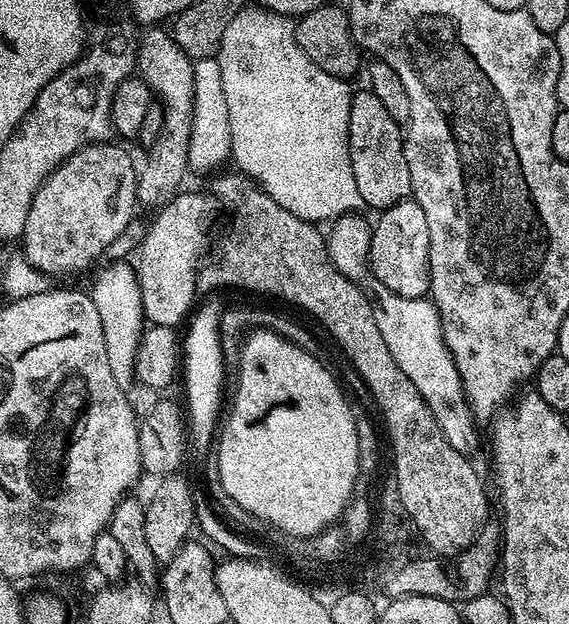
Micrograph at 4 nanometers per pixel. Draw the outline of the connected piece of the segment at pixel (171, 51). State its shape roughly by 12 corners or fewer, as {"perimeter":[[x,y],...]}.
{"perimeter":[[165,28],[140,39],[136,69],[163,110],[137,175],[160,208],[189,169],[194,59]]}

